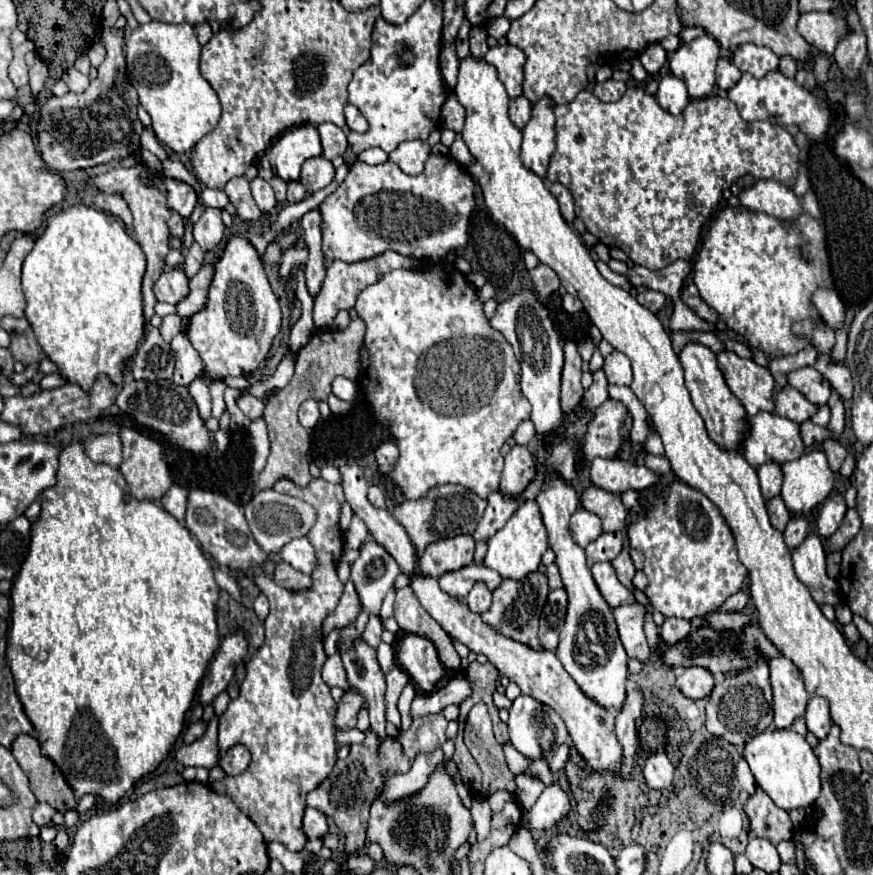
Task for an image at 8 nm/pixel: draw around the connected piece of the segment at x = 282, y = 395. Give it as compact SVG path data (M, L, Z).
M360 318L352 320L346 330L326 330L312 334L310 342L298 352L296 372L290 384L280 390L264 408L264 420L268 424L268 438L270 438L270 456L266 460L264 470L256 480L256 490L270 490L280 478L288 478L298 488L306 488L312 480L308 450L310 450L310 436L298 424L298 408L304 400L314 398L316 402L328 400L330 384L338 374L358 374L358 350L364 340L364 324Z

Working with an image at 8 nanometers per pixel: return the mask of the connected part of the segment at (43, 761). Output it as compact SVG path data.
M18 736L12 744L12 754L24 770L24 774L28 776L30 790L34 792L38 802L46 802L62 814L66 810L76 810L76 806L64 806L66 802L74 804L74 800L70 800L74 798L74 790L66 782L58 766L42 754L40 744L34 736Z

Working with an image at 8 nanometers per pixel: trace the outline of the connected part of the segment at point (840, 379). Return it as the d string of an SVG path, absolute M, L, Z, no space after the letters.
M819 353L814 368L838 390L838 394L844 400L852 400L853 378L850 376L850 370L846 366L838 366L838 364L830 362L828 355Z

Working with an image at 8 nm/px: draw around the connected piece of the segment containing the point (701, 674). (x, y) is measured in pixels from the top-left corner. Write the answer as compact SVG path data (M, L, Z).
M686 668L678 678L676 678L676 686L680 688L680 692L686 698L706 698L710 696L712 688L714 688L714 676L712 672L706 672L706 668Z

